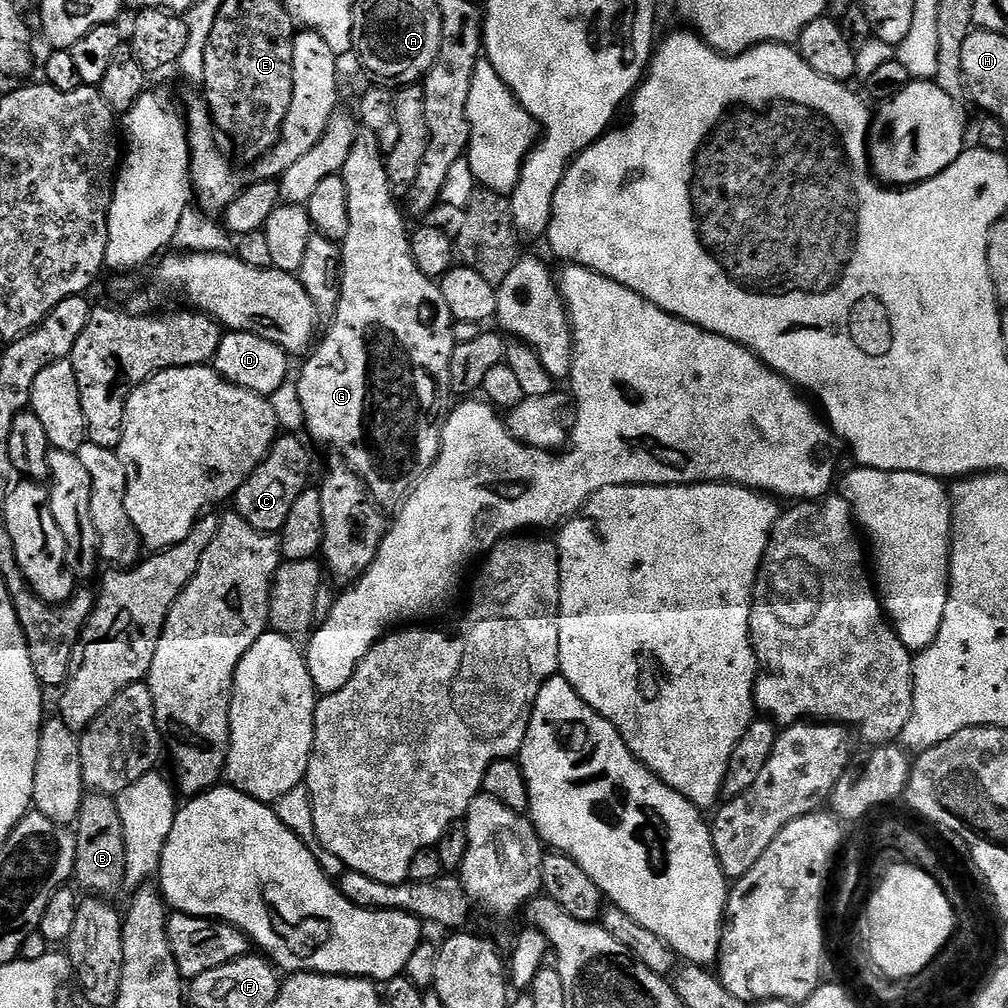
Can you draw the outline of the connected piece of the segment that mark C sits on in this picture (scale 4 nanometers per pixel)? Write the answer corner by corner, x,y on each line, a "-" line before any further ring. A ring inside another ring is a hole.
296,434
277,435
276,441
268,451
268,457
264,459
250,474
250,478
234,497
234,510
254,530
269,534
279,533
284,527
286,517
289,516
298,494
302,494
305,488
309,487
308,475
312,472
312,460
308,457
308,448
300,441
301,437

